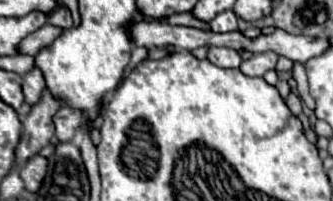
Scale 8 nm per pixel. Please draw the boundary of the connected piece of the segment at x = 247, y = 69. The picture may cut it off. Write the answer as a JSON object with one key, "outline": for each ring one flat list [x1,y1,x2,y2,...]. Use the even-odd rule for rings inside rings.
{"outline":[[262,52,262,54,254,54,248,60,244,60,240,64,240,70,246,76,264,76,264,72,272,70,276,66,278,54,276,52]]}

